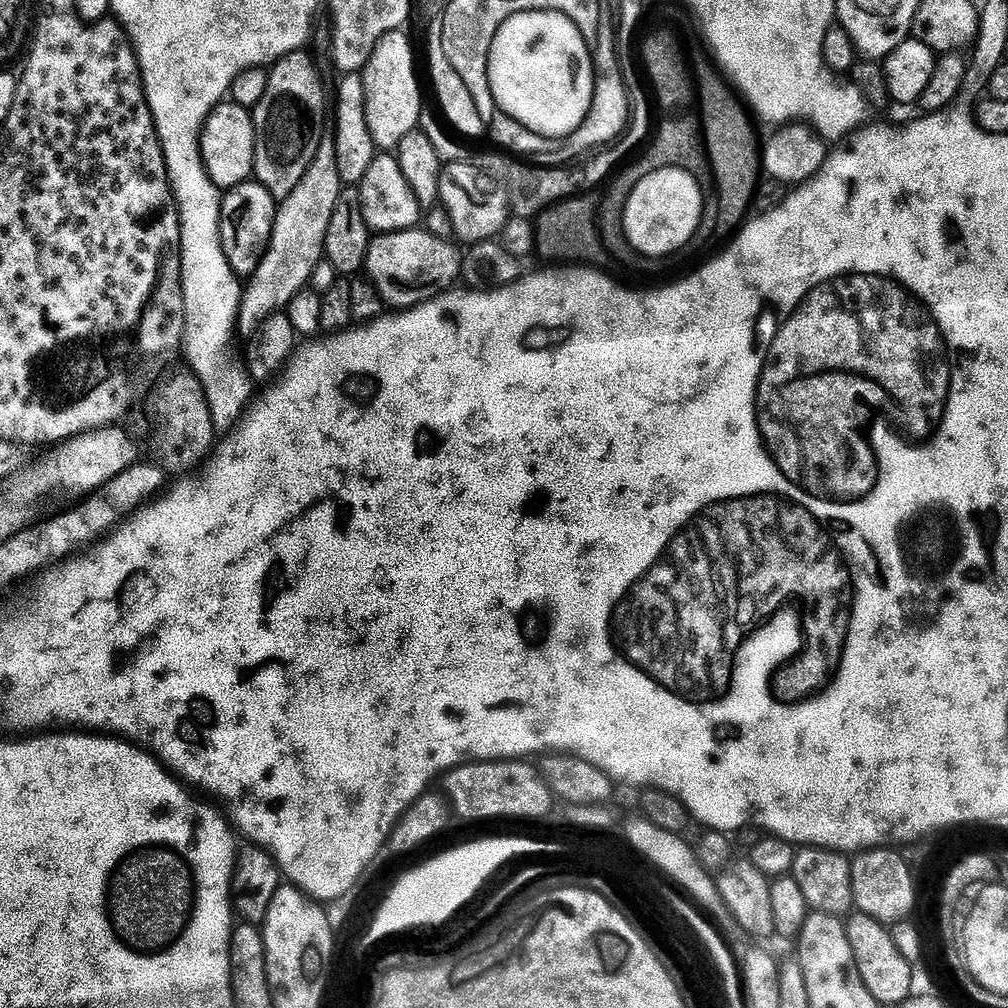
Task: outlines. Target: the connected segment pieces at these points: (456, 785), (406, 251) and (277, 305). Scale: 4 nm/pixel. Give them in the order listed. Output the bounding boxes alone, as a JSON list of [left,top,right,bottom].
[[447,760,554,820],[366,226,462,310],[238,134,341,333]]

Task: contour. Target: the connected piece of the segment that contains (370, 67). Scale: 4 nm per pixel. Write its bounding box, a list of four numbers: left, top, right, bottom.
[362,31,422,149]

